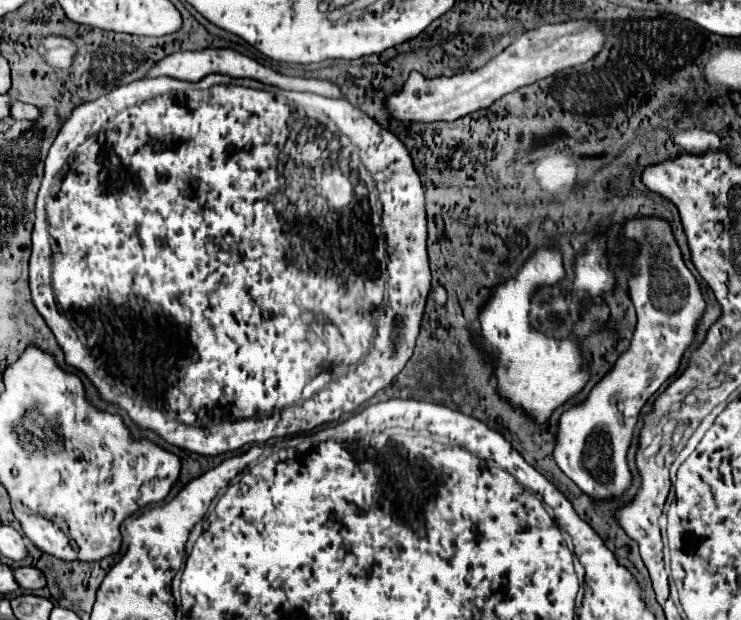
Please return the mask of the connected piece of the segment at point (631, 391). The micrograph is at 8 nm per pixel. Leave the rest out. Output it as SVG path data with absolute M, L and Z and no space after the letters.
M654 216L626 220L620 238L622 242L630 240L638 244L638 254L626 264L632 270L628 288L638 314L632 346L618 358L614 368L592 388L580 406L560 416L554 448L560 470L594 500L620 498L630 488L632 472L626 454L638 416L648 398L678 372L682 356L694 342L696 326L706 310L700 284L686 268L668 220Z

